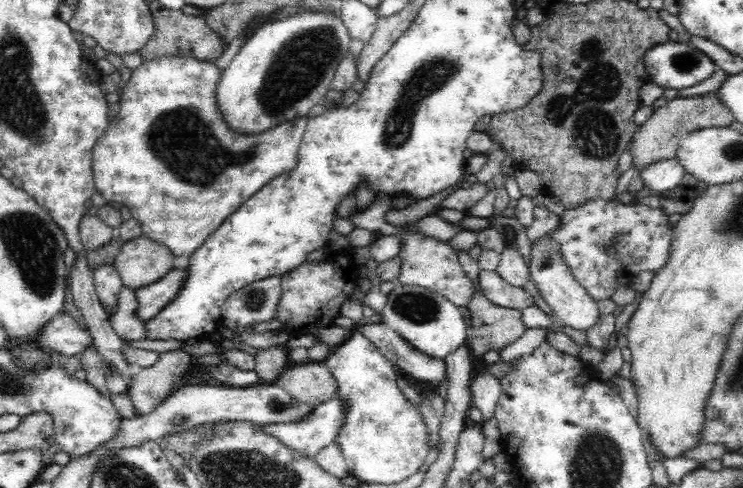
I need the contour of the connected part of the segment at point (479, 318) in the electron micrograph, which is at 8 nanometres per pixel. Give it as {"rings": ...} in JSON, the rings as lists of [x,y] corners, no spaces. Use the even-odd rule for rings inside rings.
{"rings":[[[476,292],[466,308],[470,313],[471,324],[468,348],[472,355],[481,360],[486,351],[504,350],[528,329],[522,320],[521,311],[496,306],[480,292]]]}

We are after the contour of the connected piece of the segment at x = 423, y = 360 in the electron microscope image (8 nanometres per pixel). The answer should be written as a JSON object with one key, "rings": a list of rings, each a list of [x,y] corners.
{"rings":[[[363,319],[358,322],[359,331],[393,365],[408,374],[411,380],[444,382],[446,365],[444,359],[432,358],[413,347],[404,338],[386,327],[379,319]]]}

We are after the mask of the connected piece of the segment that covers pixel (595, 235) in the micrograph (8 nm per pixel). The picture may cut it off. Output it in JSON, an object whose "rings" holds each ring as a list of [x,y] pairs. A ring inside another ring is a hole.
{"rings":[[[617,198],[609,201],[595,199],[577,208],[565,208],[564,213],[558,216],[560,224],[548,234],[560,247],[570,273],[581,283],[582,289],[599,303],[603,300],[610,300],[621,286],[630,286],[633,278],[641,272],[652,271],[655,274],[666,264],[671,251],[671,237],[676,226],[669,221],[669,216],[660,207],[652,208],[640,202],[626,205]]]}

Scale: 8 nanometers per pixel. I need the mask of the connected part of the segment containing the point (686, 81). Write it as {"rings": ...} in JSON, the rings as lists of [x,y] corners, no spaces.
{"rings":[[[668,41],[651,46],[644,55],[645,72],[649,75],[652,84],[660,86],[663,90],[680,90],[696,86],[699,82],[709,78],[717,69],[709,55],[686,45],[680,41]]]}

